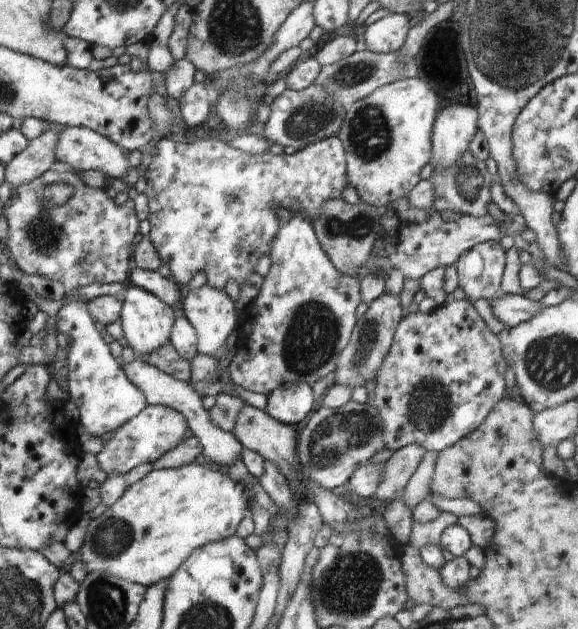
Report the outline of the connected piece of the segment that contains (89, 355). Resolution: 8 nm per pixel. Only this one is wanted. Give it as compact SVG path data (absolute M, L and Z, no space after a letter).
M66 297L56 317L57 332L70 336L68 366L65 374L67 397L78 405L80 426L90 435L99 437L130 421L148 406L142 391L126 377L120 361L111 353L110 345L102 339L100 329L88 313L88 301Z

